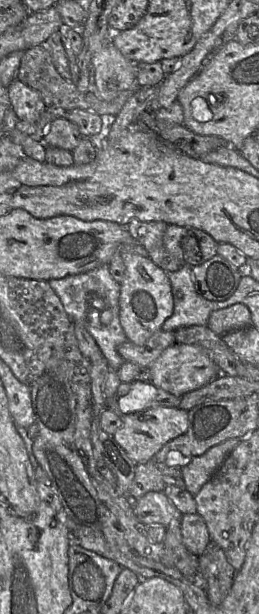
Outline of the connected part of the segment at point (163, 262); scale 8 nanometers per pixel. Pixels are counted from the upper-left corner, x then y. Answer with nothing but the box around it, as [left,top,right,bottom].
[126,218,184,272]

